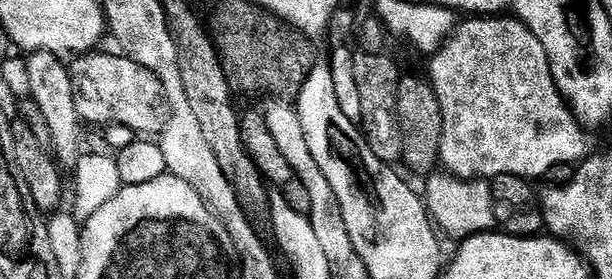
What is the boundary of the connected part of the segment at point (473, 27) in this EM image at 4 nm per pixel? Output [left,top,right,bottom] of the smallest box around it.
[429,18,585,182]

